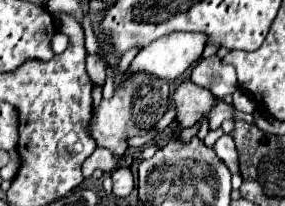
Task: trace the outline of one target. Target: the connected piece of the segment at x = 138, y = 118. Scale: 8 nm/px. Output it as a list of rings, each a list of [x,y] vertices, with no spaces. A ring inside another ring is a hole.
[[[115,72],[115,92],[109,100],[101,100],[101,104],[93,110],[89,134],[97,142],[97,148],[107,148],[115,156],[123,156],[127,150],[127,138],[129,136],[143,136],[149,130],[157,126],[157,122],[163,118],[163,114],[169,108],[169,84],[165,80],[153,78],[153,74],[117,74]]]

